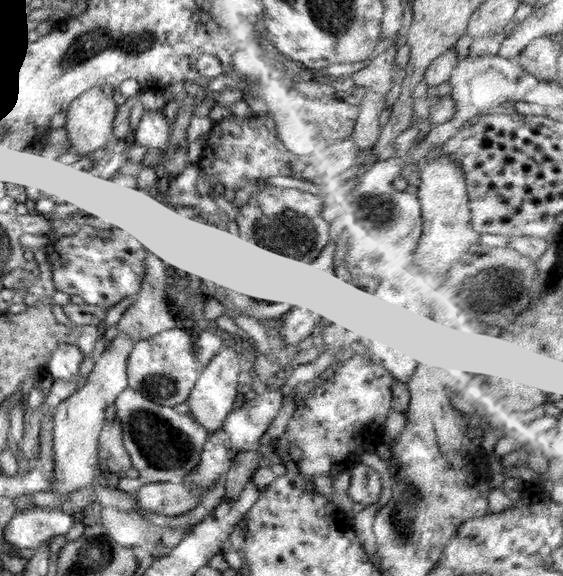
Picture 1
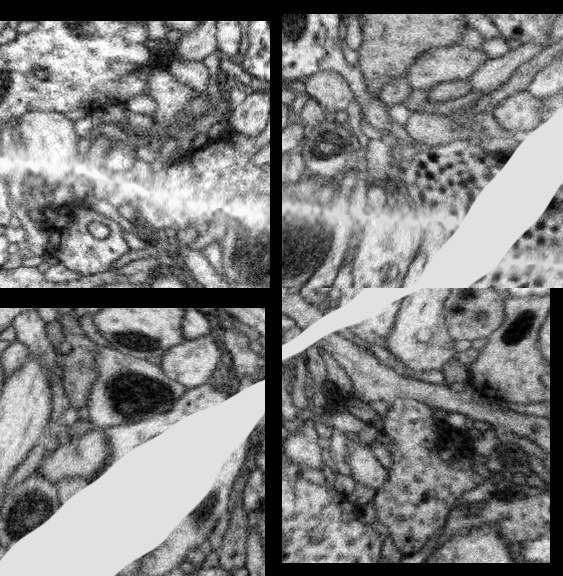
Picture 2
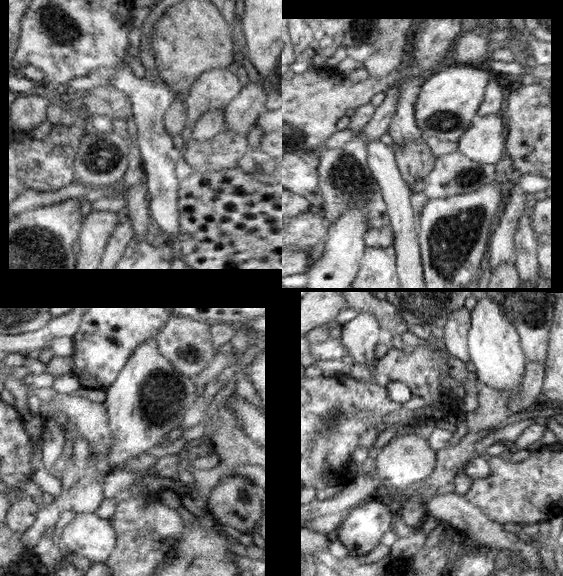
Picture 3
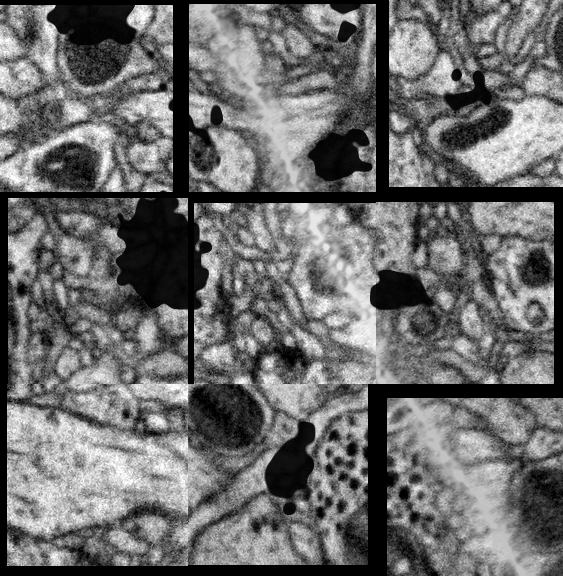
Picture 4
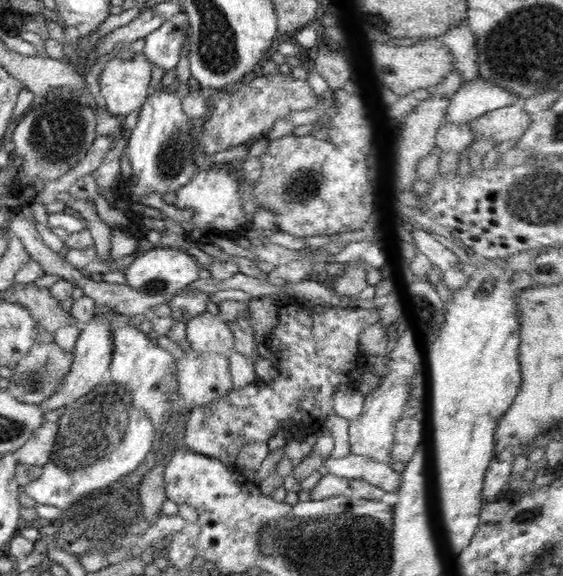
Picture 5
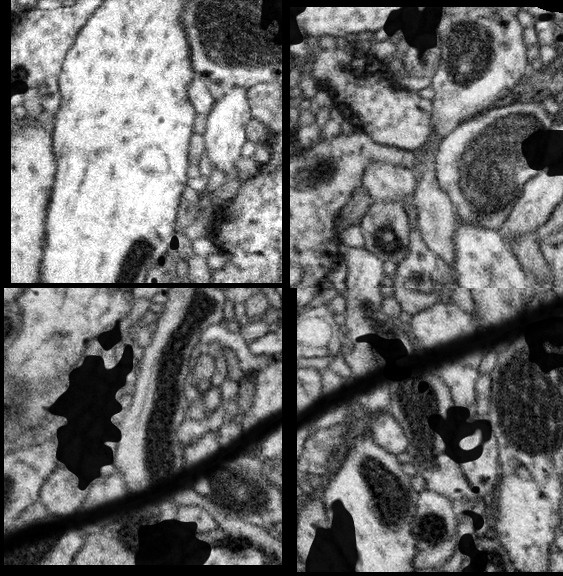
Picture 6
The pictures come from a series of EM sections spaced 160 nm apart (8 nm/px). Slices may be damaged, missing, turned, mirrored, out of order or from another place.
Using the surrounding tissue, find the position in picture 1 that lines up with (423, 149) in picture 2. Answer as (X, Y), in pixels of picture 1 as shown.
(457, 129)

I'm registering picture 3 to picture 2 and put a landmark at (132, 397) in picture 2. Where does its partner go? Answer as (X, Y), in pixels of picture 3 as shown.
(447, 177)

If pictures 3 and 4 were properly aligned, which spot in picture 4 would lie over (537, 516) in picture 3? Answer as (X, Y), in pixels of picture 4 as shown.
(342, 184)

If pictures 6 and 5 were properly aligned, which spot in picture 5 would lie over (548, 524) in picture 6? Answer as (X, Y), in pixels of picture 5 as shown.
(62, 31)

